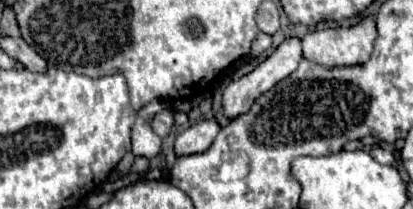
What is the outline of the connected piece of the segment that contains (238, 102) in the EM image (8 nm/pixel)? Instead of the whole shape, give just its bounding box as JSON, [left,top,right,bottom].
[222,38,302,120]

